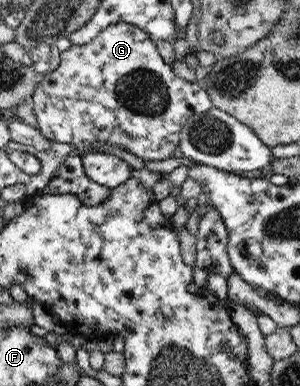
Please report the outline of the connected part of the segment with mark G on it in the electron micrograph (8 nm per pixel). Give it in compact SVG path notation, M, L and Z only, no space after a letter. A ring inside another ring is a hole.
M119 22L104 28L93 38L88 44L78 46L72 45L67 50L60 52L60 64L56 70L48 72L44 76L44 80L36 86L33 90L32 108L36 115L36 122L38 123L37 129L50 141L57 140L58 142L70 143L75 148L81 148L88 152L103 152L104 149L101 147L102 144L110 144L110 146L116 146L116 148L124 148L128 152L132 152L142 158L143 162L146 163L148 160L166 160L166 158L172 158L173 152L179 146L179 140L181 137L181 130L184 123L194 114L202 114L213 107L212 101L208 96L208 93L196 82L187 82L182 78L176 76L173 70L173 66L167 64L162 58L162 55L158 52L155 40L151 39L145 30L138 28L133 24L127 22Z

